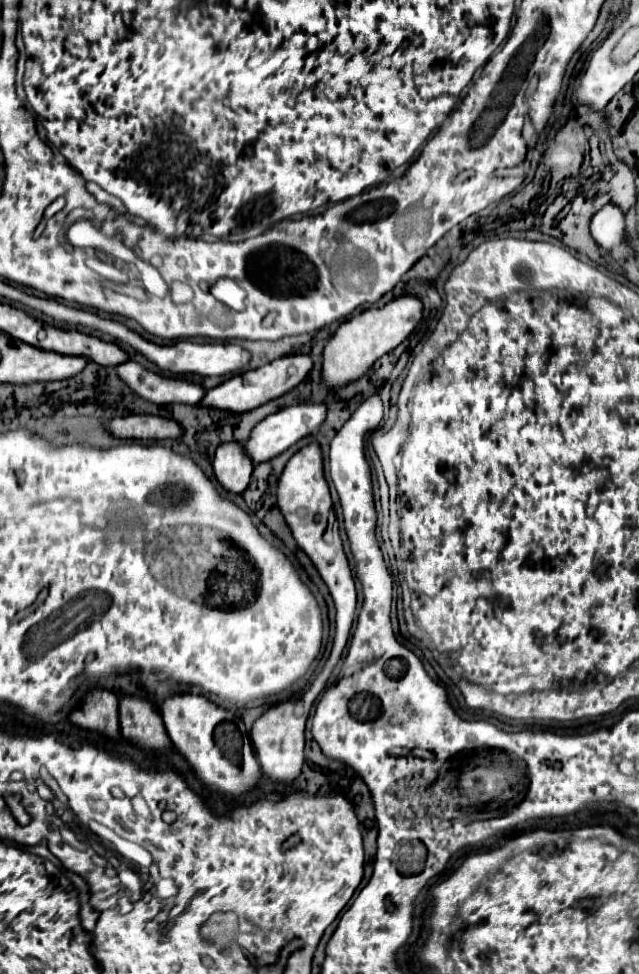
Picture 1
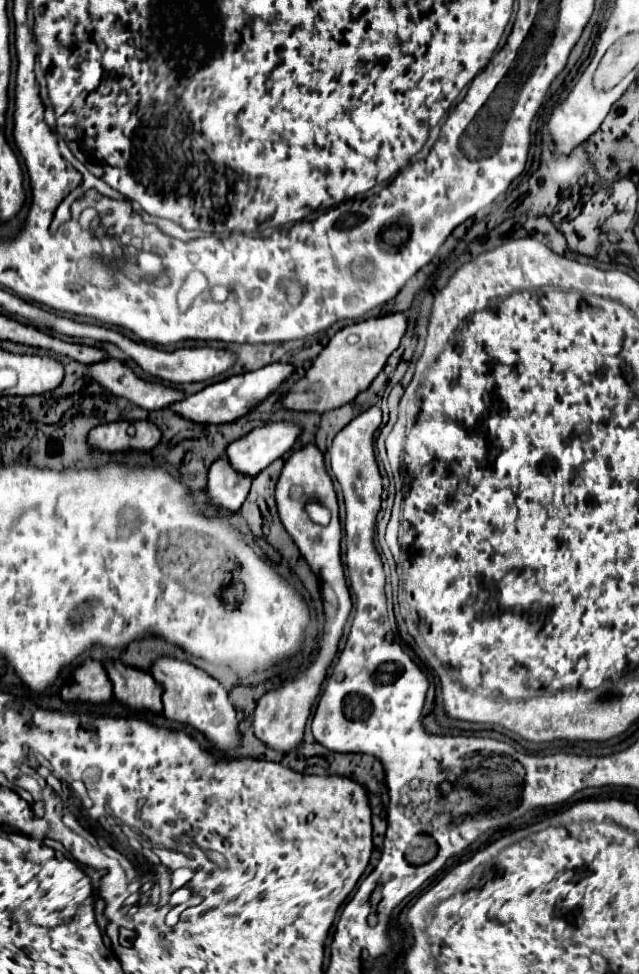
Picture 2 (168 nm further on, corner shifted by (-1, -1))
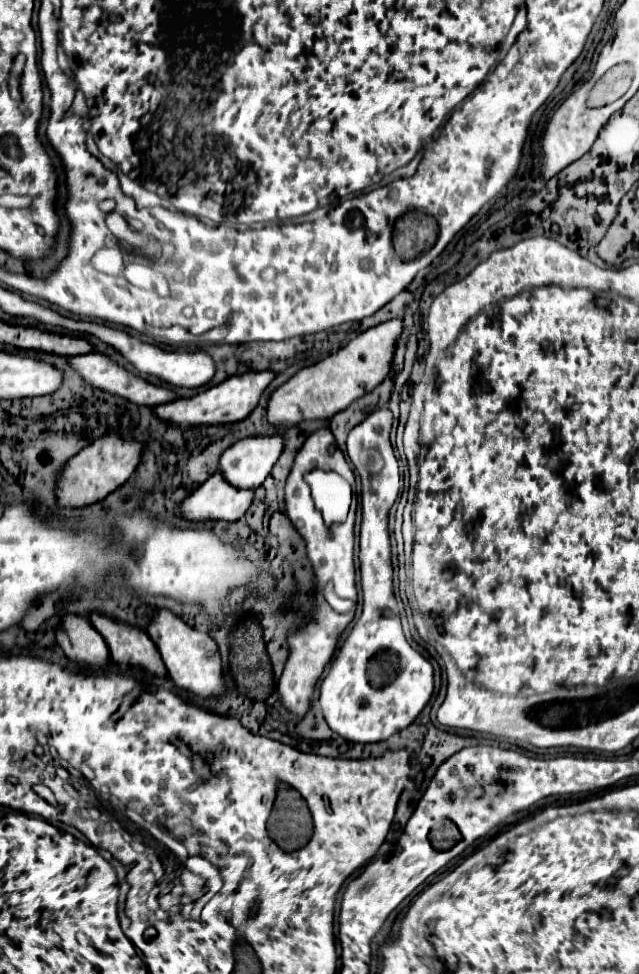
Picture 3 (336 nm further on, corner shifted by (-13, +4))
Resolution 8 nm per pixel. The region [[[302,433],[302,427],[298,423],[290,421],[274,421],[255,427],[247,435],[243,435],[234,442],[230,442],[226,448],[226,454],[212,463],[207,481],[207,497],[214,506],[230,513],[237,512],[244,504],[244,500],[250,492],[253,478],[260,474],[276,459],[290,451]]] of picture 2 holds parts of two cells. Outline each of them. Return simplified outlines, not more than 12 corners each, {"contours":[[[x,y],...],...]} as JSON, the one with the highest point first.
{"contours":[[[265,423],[227,445],[237,473],[255,478],[290,451],[302,427]],[[226,456],[212,463],[207,497],[237,512],[252,476],[237,473]]]}

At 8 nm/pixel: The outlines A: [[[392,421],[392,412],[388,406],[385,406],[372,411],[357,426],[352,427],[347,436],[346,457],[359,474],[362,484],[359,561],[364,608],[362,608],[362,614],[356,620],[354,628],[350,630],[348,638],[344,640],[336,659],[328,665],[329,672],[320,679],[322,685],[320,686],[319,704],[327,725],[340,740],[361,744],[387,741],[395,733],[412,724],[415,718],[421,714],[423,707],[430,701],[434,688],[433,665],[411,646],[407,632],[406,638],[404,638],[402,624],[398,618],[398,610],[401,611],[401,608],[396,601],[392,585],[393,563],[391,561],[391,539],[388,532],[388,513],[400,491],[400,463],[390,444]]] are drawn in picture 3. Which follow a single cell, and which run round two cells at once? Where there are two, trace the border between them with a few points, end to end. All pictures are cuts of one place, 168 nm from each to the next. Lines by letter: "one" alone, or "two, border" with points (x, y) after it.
A: one

